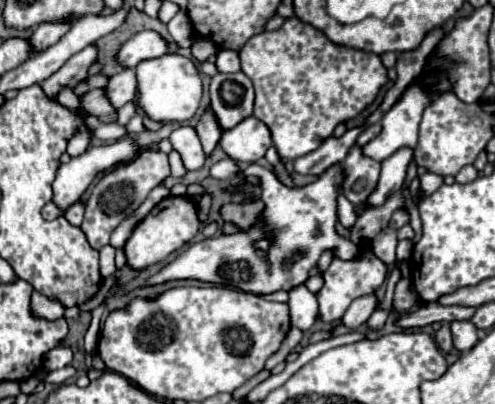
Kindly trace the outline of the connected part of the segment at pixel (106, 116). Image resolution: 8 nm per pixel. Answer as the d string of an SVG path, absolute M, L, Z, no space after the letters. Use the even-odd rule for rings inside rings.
M101 88L91 90L89 94L81 96L79 100L81 100L83 108L89 114L95 114L99 120L103 120L103 122L113 122L115 120L115 108L109 106L109 100L103 96L103 90Z

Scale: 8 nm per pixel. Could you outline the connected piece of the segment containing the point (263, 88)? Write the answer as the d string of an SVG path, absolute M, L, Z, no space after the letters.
M289 18L275 32L261 32L247 40L247 44L239 50L241 72L249 76L255 88L255 112L253 116L265 122L273 134L273 144L281 158L295 160L317 150L335 130L337 124L357 118L367 106L371 106L381 92L381 88L389 82L387 68L381 64L377 54L369 54L363 50L353 50L347 46L337 46L325 38L317 28L301 22L299 18Z

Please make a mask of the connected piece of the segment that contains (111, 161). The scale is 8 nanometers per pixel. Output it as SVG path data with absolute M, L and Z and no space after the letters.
M123 136L119 140L115 140L113 144L103 144L103 146L91 146L85 154L77 156L77 158L71 158L67 164L61 164L59 166L59 172L57 172L57 178L53 182L53 202L67 210L71 204L75 204L83 192L89 188L89 184L95 180L97 174L101 172L107 172L111 168L115 168L117 164L123 164L123 162L129 162L133 158L137 158L137 154L141 152L141 146L137 144L137 140L133 140L131 136Z

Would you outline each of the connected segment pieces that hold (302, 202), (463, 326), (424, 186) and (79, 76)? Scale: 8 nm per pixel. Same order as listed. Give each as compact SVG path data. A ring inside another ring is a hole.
M249 164L245 174L261 178L261 200L265 202L265 210L257 226L253 226L247 232L239 232L231 236L221 234L217 238L207 238L203 242L195 242L187 246L187 250L171 258L157 274L147 278L143 286L155 286L173 280L199 280L199 282L211 282L227 288L239 288L241 292L251 292L251 294L271 294L277 290L291 290L303 284L309 278L311 270L315 268L319 256L327 248L335 250L337 256L341 256L341 260L359 258L359 246L355 246L351 240L337 236L335 230L335 222L337 222L335 198L341 192L341 166L329 168L325 174L319 176L317 182L303 188L283 186L271 174L269 168L263 168L259 164ZM271 226L277 232L273 238L273 248L269 250L271 268L267 268L265 262L255 254L253 240L263 236L271 238Z
M469 320L451 322L451 334L453 334L453 344L459 352L467 352L479 342L477 326L473 326L473 322L469 322Z
M427 172L421 176L421 190L425 194L433 194L441 184L444 183L444 178L439 174L433 174L433 172Z
M87 46L79 54L71 56L53 76L49 76L47 80L41 82L41 88L43 88L45 96L49 100L57 100L59 88L63 88L63 86L75 88L81 80L87 78L87 70L93 64L95 56L97 56L97 48L95 46Z

